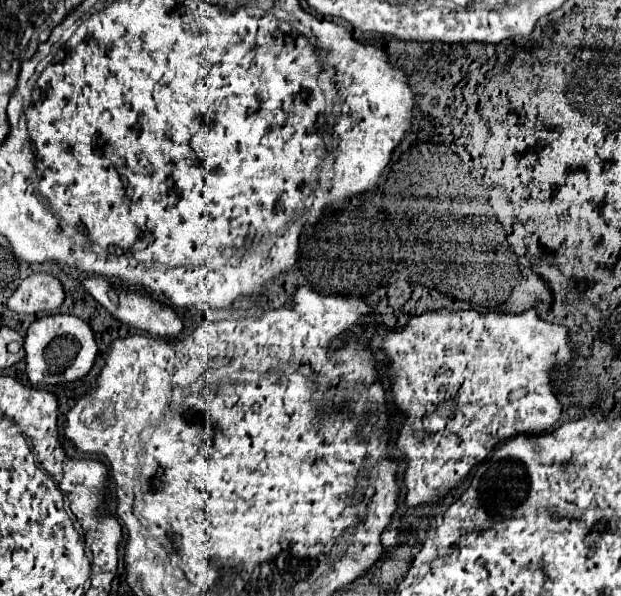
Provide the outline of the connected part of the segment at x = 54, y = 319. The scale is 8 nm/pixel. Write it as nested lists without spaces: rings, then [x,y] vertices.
[[[45,315],[31,323],[25,335],[25,375],[31,385],[63,385],[89,373],[97,357],[91,327],[75,315]]]

